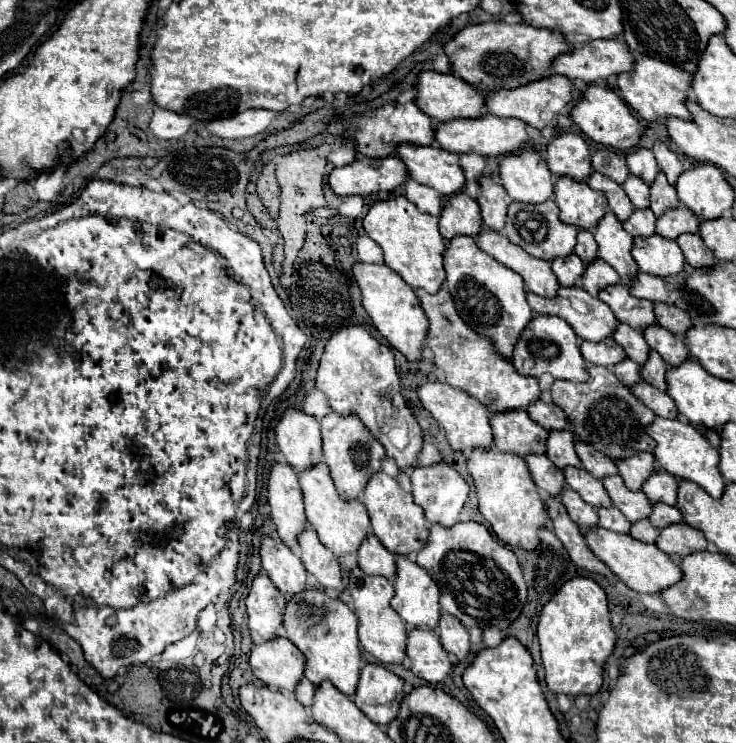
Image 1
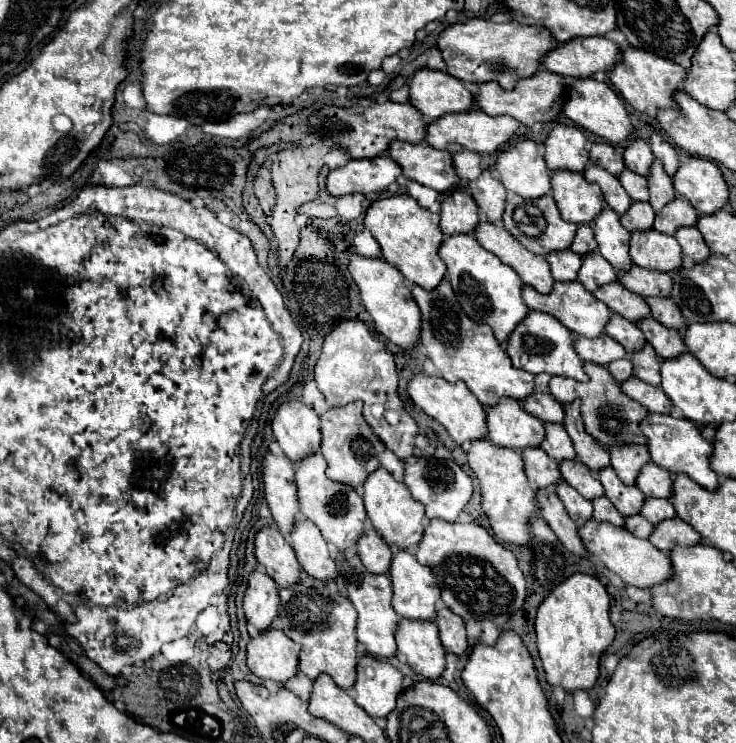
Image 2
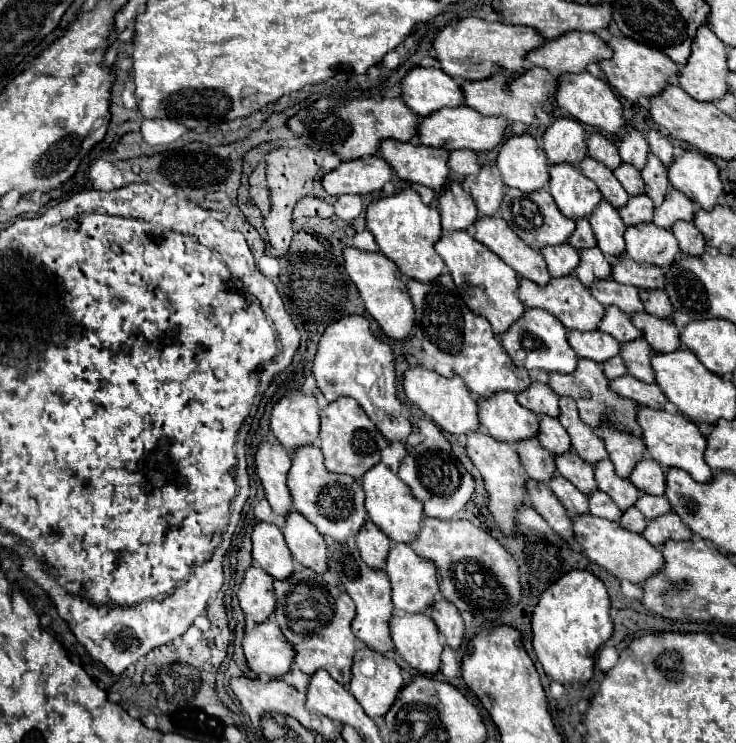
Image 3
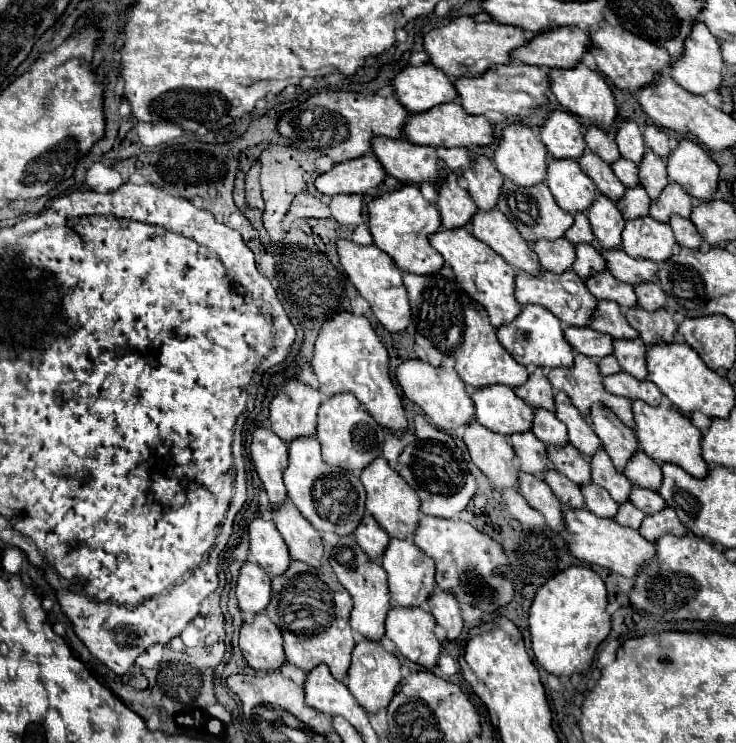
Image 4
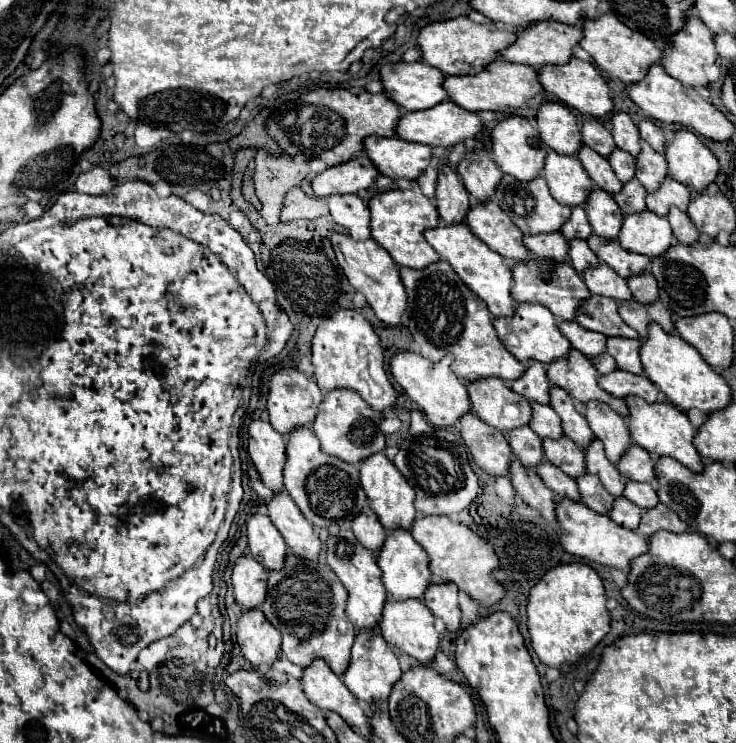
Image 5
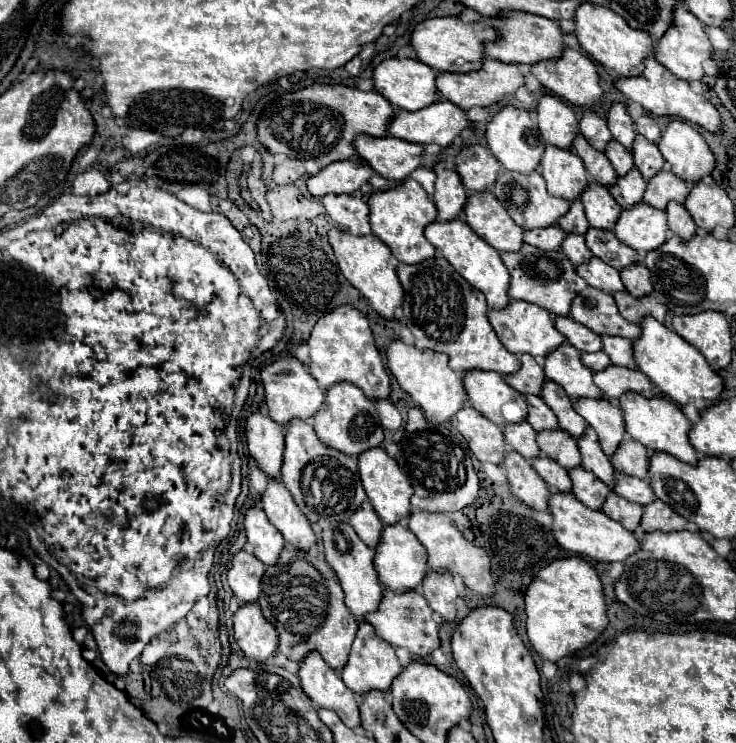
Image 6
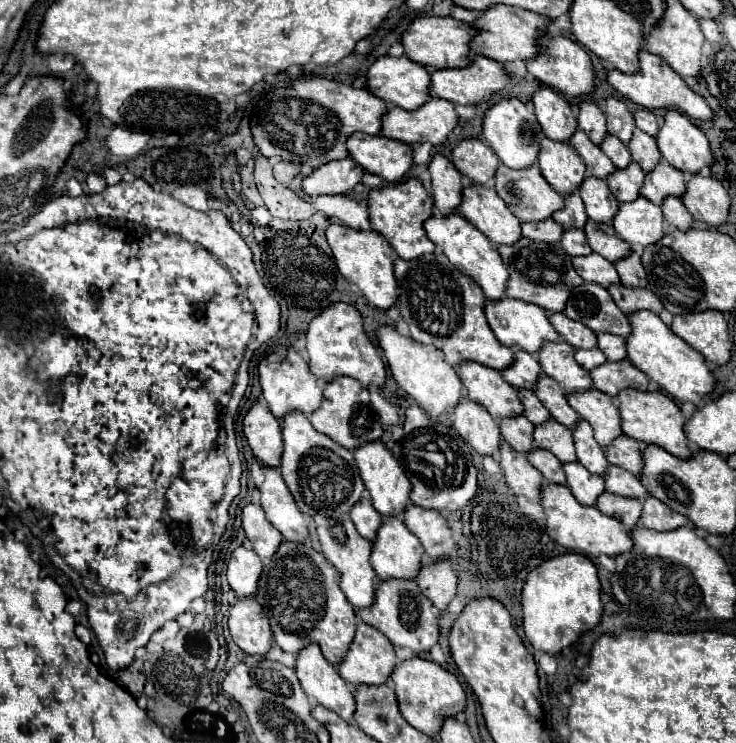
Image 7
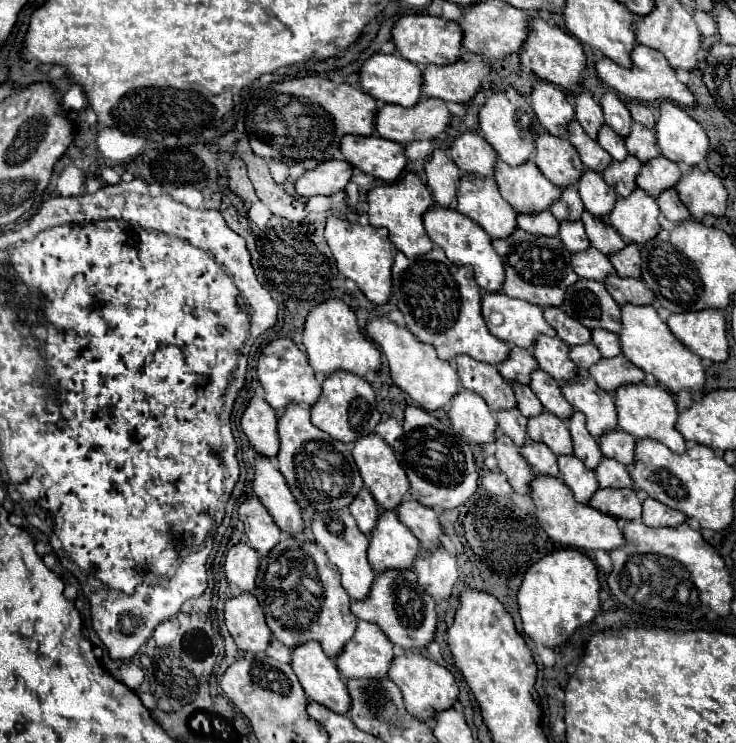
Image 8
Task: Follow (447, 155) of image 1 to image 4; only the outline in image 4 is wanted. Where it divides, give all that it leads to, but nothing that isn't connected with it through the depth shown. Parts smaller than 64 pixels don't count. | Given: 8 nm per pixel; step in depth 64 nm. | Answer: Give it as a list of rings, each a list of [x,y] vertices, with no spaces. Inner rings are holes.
[[[372,138],[372,152],[386,170],[388,176],[394,176],[402,182],[438,182],[440,168],[436,166],[438,156],[436,148],[412,144],[406,138]]]

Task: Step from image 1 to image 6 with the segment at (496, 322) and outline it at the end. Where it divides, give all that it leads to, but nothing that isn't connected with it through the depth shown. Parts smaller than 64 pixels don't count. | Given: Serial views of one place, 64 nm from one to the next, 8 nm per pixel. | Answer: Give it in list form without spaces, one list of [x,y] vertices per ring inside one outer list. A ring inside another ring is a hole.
[[[450,220],[450,222],[434,222],[428,224],[424,230],[424,236],[434,244],[436,250],[442,252],[442,256],[454,266],[454,270],[468,280],[474,288],[482,290],[486,294],[490,308],[504,308],[508,304],[508,284],[510,276],[508,270],[500,258],[500,252],[494,250],[490,244],[486,244],[466,222],[462,220]]]

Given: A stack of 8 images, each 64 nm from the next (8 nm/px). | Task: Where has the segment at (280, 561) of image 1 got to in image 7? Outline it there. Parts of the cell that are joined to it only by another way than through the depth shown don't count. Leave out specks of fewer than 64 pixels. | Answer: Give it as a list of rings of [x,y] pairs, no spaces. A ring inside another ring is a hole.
[[[246,504],[242,510],[242,528],[246,532],[246,538],[252,542],[254,552],[268,560],[282,542],[282,534],[272,526],[272,522],[266,518],[266,512],[260,504]]]

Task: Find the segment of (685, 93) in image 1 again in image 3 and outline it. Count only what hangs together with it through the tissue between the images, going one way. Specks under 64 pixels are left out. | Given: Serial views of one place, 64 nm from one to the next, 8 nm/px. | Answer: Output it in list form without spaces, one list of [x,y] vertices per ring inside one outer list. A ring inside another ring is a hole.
[[[612,34],[610,40],[606,40],[608,48],[614,52],[612,58],[600,60],[600,68],[606,74],[612,88],[616,88],[624,98],[630,102],[638,102],[638,98],[656,96],[662,92],[662,88],[674,80],[674,74],[680,70],[676,62],[670,60],[666,52],[660,52],[658,48],[650,48],[646,44],[640,44],[628,36],[616,36]]]

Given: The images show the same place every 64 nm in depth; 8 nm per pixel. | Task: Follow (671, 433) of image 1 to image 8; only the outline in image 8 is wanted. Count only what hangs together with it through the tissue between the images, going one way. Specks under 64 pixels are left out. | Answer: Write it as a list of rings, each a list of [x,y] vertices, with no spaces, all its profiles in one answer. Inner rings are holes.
[[[644,382],[640,384],[626,384],[620,386],[614,392],[614,402],[618,410],[618,426],[632,434],[634,438],[654,438],[662,444],[666,444],[672,452],[684,452],[686,450],[686,440],[674,430],[674,422],[678,416],[676,402],[668,390],[662,386],[648,386]]]

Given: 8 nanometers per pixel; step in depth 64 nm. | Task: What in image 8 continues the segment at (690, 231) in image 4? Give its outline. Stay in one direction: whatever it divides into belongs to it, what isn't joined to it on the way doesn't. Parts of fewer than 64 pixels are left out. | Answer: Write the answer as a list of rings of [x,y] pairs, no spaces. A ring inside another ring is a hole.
[[[662,190],[656,198],[658,206],[660,206],[660,212],[670,220],[670,222],[682,222],[686,218],[690,218],[690,212],[688,208],[680,202],[678,194],[674,190]]]

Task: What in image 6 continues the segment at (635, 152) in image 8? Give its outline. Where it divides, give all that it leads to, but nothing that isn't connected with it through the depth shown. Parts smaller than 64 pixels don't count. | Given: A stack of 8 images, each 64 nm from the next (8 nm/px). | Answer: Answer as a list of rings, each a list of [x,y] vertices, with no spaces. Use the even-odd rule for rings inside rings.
[[[642,134],[636,136],[632,154],[634,154],[634,166],[642,172],[642,176],[646,180],[664,168],[664,158],[662,158],[658,146],[654,142],[646,140]]]

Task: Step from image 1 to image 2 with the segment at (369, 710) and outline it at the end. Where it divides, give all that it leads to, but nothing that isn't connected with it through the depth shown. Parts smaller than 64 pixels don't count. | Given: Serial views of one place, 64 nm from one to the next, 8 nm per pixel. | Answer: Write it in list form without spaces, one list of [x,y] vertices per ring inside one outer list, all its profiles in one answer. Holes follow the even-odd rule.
[[[362,654],[356,666],[356,682],[352,686],[354,702],[372,718],[386,718],[402,692],[402,674],[390,664]]]

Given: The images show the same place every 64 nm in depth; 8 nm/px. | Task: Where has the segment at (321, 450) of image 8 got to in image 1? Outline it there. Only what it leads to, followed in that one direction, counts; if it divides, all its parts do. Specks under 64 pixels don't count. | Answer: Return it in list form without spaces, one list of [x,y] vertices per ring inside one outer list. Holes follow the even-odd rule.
[[[318,462],[318,464],[298,472],[298,480],[300,480],[302,494],[304,494],[306,518],[316,528],[322,544],[326,544],[336,556],[340,556],[344,552],[358,550],[360,542],[366,538],[366,534],[370,530],[366,506],[360,500],[342,500],[334,482],[330,480],[328,466],[324,462]]]

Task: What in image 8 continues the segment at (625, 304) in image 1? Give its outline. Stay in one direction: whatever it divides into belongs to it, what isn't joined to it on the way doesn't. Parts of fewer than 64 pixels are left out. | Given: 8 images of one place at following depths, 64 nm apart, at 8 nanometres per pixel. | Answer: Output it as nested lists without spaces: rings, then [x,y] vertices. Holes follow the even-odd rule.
[[[592,246],[572,254],[572,268],[576,274],[580,274],[580,278],[598,280],[598,282],[602,282],[604,276],[608,276],[610,272],[614,272],[610,258]]]

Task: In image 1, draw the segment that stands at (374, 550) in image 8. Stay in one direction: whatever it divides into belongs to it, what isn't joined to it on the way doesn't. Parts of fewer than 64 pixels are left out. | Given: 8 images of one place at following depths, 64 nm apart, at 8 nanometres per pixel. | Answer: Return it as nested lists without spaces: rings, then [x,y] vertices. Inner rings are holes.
[[[408,556],[396,560],[396,594],[392,608],[412,628],[436,628],[440,618],[440,592],[432,576]]]

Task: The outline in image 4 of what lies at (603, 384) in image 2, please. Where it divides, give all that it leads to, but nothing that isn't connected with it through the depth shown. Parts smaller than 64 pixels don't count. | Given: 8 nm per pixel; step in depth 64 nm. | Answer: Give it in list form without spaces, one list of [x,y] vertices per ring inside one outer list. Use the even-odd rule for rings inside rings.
[[[576,354],[574,364],[570,368],[552,368],[548,372],[548,380],[554,390],[562,390],[570,396],[572,404],[582,412],[588,414],[594,402],[604,404],[610,408],[626,426],[634,428],[630,400],[608,394],[602,386],[602,374],[596,370],[596,362],[592,362],[584,354]]]

